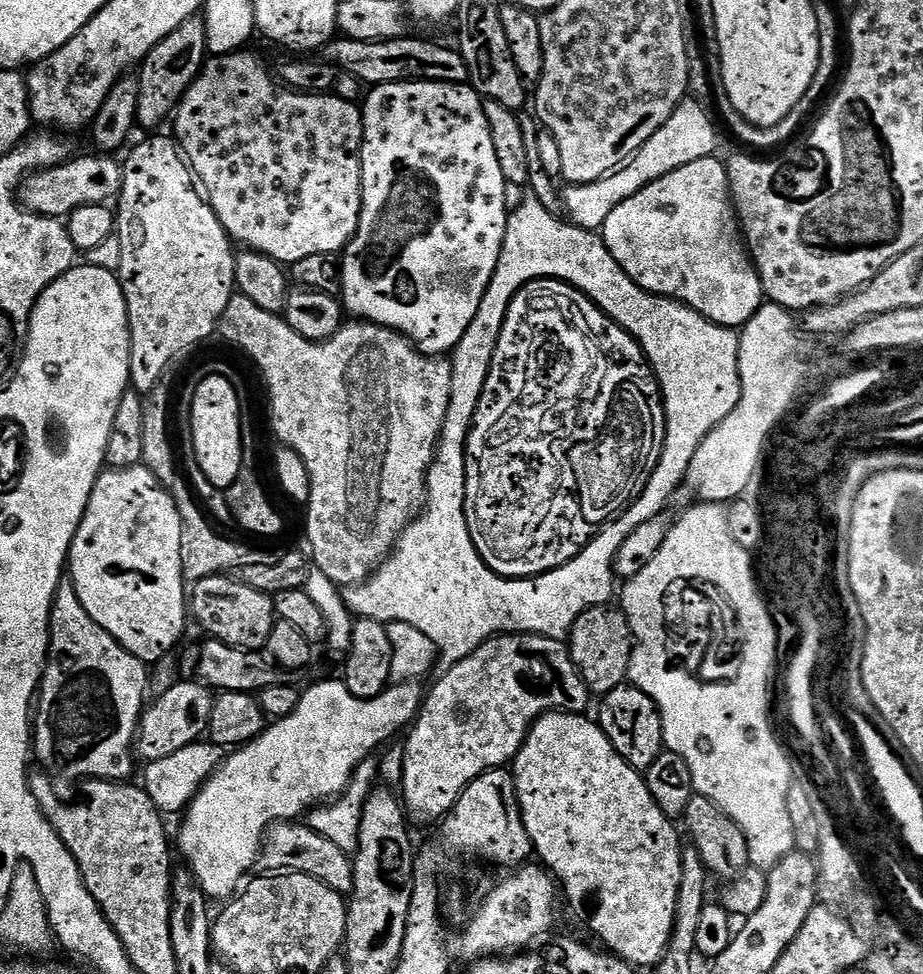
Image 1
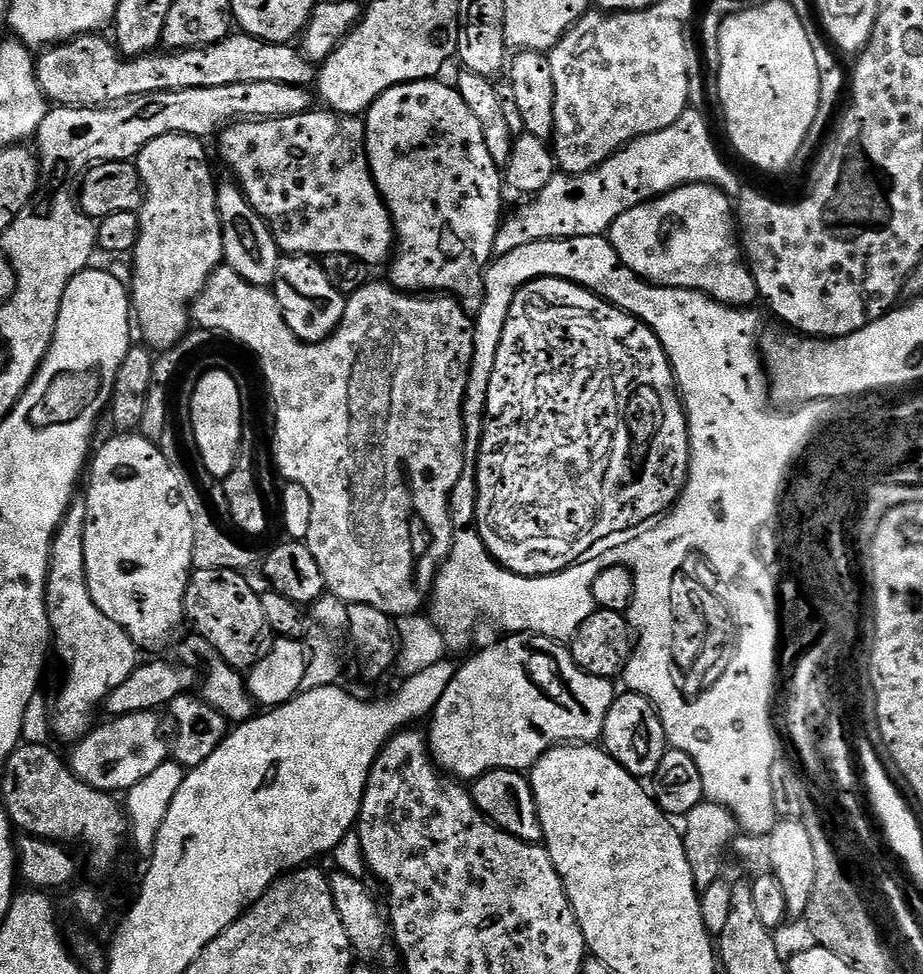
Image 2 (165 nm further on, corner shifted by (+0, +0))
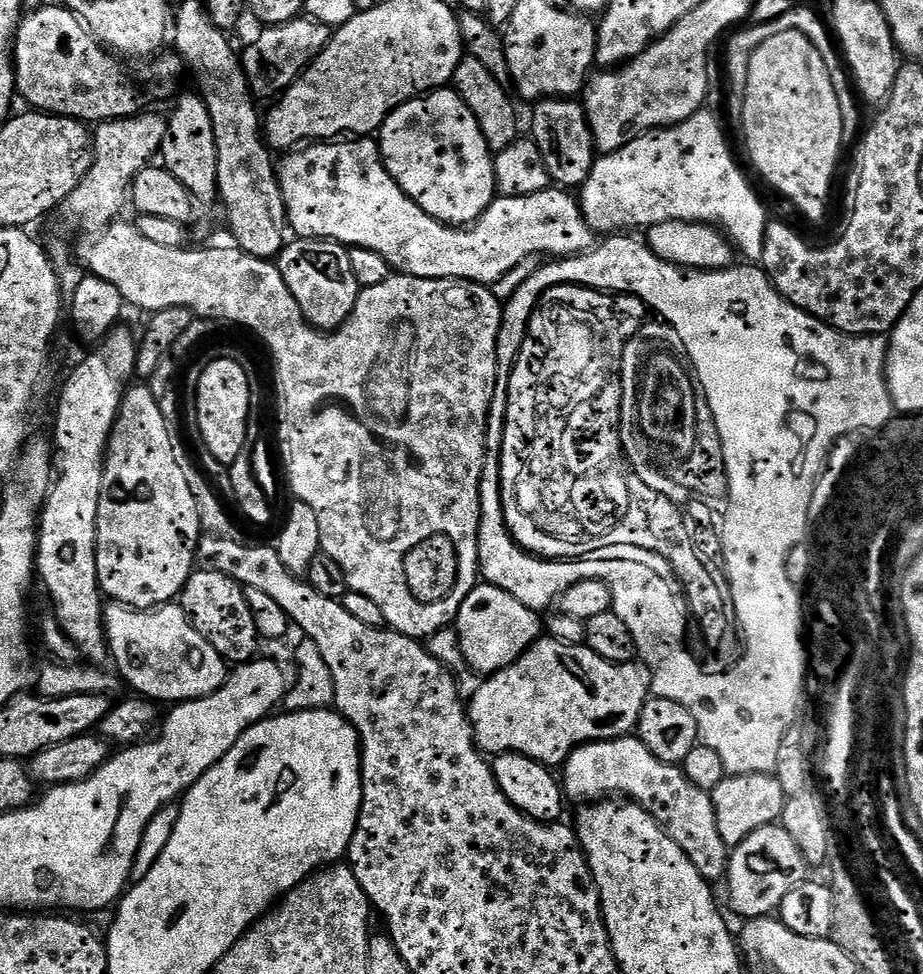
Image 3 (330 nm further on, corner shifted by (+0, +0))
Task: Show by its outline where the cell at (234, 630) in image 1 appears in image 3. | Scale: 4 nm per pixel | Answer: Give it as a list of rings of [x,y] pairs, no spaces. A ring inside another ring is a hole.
[[[193,571],[178,597],[178,604],[188,616],[189,622],[218,650],[218,654],[224,656],[229,665],[247,664],[249,660],[257,659],[259,652],[256,651],[262,645],[262,638],[258,634],[258,626],[254,626],[254,614],[250,614],[244,588],[226,574]]]

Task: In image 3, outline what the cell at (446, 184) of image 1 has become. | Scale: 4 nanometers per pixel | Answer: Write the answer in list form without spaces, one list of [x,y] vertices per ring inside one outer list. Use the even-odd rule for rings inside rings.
[[[451,87],[437,88],[399,104],[379,128],[378,143],[380,157],[394,182],[398,182],[400,189],[415,204],[422,206],[426,214],[443,224],[471,226],[497,199],[494,154],[488,149],[478,118],[474,118],[470,106],[466,106],[466,102]]]

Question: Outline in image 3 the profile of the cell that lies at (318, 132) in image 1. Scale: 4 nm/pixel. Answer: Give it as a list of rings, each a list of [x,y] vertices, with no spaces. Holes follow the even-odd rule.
[[[348,138],[343,142],[312,142],[307,146],[301,147],[299,150],[292,150],[281,156],[284,157],[282,157],[281,160],[279,157],[276,177],[280,179],[280,189],[284,195],[284,205],[288,211],[287,227],[291,229],[291,231],[293,228],[293,230],[296,231],[295,235],[297,237],[305,240],[335,240],[337,244],[343,244],[348,248],[374,250],[374,254],[382,254],[382,258],[386,258],[386,262],[393,270],[405,276],[426,278],[427,280],[466,280],[470,284],[491,286],[499,282],[506,274],[510,274],[510,270],[514,270],[514,266],[518,266],[523,260],[532,260],[536,258],[539,252],[546,256],[544,258],[565,258],[589,252],[594,247],[594,233],[592,227],[584,220],[584,214],[578,203],[577,197],[556,186],[550,186],[544,192],[530,194],[522,198],[500,196],[493,200],[492,205],[480,215],[475,224],[471,226],[453,226],[451,224],[443,224],[440,220],[435,220],[430,214],[426,214],[426,210],[422,210],[422,206],[415,204],[415,202],[400,189],[398,182],[394,182],[394,178],[386,170],[384,160],[380,157],[379,143],[377,143],[375,139]]]

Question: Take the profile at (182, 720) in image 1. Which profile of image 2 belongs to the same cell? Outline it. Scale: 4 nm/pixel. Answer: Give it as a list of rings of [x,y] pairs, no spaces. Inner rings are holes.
[[[159,711],[139,712],[109,719],[107,721],[109,724],[97,723],[83,739],[75,741],[71,745],[70,767],[72,772],[80,780],[103,792],[124,794],[128,789],[138,786],[138,782],[142,782],[142,778],[146,778],[152,771],[158,770],[158,766],[162,766],[170,759],[170,736],[167,734],[171,735],[174,728],[169,719],[163,720],[160,715]]]

